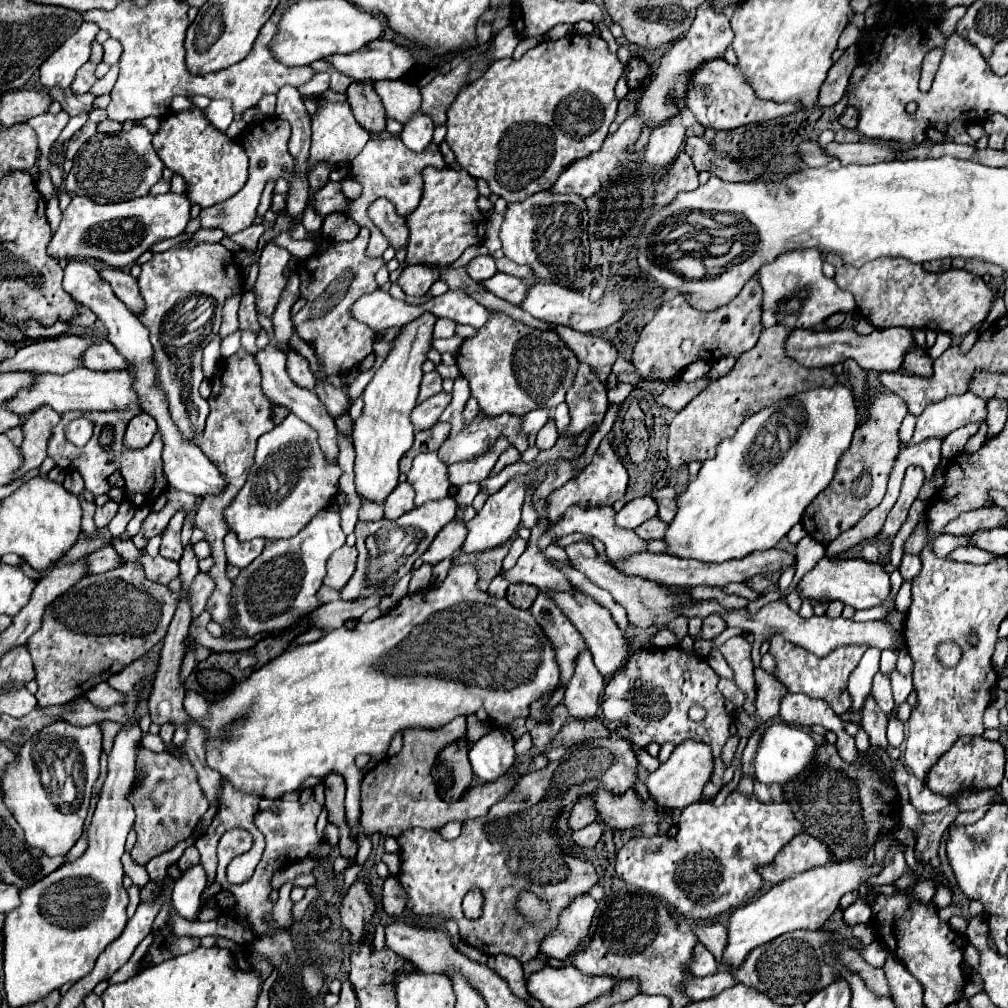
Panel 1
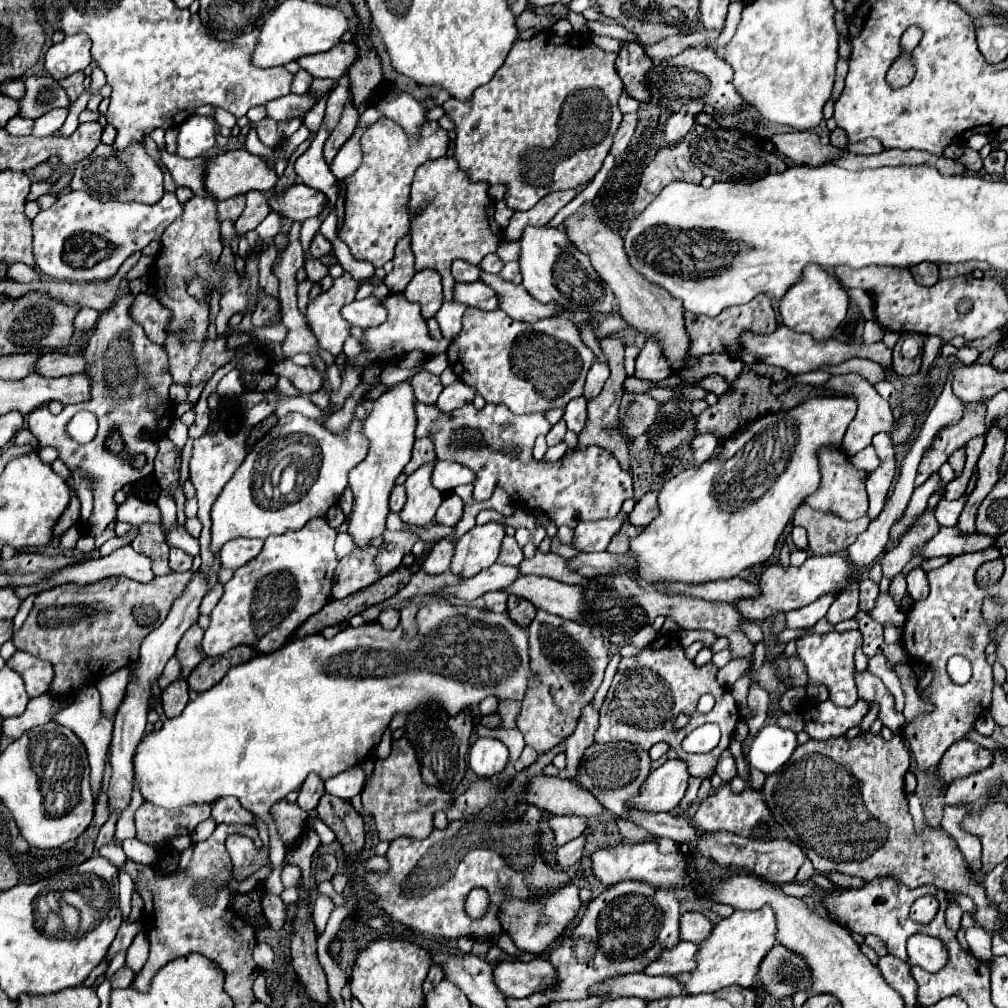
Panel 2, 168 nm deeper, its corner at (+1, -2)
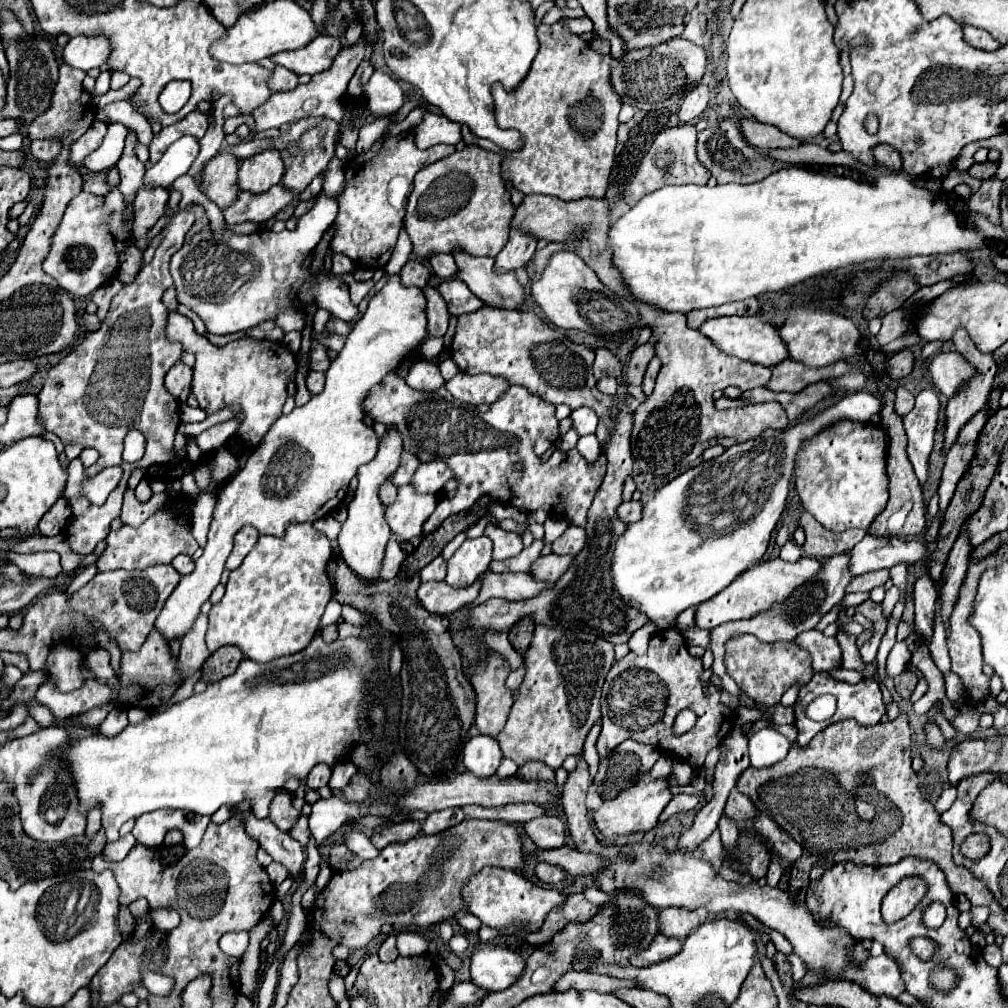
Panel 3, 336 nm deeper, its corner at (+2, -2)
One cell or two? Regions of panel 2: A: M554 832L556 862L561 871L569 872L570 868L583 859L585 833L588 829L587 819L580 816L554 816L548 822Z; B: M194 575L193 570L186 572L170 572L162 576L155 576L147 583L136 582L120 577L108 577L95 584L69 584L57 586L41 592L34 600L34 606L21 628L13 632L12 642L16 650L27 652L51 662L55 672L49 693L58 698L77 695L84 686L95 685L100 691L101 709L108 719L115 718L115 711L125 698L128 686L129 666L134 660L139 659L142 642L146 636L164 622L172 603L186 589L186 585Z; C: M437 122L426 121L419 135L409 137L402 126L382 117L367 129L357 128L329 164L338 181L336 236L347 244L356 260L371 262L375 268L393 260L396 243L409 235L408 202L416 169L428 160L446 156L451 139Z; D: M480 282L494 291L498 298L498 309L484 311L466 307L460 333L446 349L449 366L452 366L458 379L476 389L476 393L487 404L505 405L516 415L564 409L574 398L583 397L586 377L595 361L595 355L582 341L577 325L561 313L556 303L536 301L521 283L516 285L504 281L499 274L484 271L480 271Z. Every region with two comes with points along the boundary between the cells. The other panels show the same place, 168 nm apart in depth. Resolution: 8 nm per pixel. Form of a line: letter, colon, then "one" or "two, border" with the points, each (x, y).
A: two, border (584, 834), (581, 833), (556, 848)
B: two, border (126, 667), (120, 667), (103, 676), (95, 685)
C: two, border (364, 130), (359, 140), (359, 164), (351, 173), (338, 181)
D: two, border (498, 309), (501, 309), (514, 319), (529, 322), (560, 313)

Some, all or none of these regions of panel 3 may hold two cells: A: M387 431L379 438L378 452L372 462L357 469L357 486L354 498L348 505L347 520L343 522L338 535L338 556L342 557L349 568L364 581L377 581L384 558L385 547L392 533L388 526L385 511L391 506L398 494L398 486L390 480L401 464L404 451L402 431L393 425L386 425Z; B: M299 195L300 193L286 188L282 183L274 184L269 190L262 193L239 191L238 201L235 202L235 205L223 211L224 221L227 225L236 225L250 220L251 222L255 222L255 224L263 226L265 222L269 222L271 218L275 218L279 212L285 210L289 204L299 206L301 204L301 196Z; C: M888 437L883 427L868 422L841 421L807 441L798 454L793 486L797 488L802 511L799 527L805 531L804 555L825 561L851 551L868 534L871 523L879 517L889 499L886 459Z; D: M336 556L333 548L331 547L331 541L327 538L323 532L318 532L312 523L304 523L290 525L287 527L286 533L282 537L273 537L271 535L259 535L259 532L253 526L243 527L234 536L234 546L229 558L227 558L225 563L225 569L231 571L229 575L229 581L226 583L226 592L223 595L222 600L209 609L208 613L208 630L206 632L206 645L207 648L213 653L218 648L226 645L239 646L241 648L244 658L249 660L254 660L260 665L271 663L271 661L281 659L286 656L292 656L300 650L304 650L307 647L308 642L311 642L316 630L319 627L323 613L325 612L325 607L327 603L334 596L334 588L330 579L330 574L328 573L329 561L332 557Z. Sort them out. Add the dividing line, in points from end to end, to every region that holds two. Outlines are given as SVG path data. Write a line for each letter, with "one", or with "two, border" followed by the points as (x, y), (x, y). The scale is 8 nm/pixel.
A: two, border (389, 479), (378, 489), (378, 496), (385, 507)
B: one
C: two, border (802, 511), (808, 511), (826, 529), (832, 531), (843, 531), (850, 527), (867, 529)
D: two, border (260, 535), (242, 562), (231, 571)

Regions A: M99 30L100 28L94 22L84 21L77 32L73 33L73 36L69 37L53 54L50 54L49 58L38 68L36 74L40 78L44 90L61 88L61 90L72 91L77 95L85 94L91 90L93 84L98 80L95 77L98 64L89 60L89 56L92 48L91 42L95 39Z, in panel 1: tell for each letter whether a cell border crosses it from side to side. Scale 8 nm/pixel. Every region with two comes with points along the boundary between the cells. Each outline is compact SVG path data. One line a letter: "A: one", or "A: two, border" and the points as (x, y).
A: two, border (89, 60), (76, 72), (70, 86), (71, 90)

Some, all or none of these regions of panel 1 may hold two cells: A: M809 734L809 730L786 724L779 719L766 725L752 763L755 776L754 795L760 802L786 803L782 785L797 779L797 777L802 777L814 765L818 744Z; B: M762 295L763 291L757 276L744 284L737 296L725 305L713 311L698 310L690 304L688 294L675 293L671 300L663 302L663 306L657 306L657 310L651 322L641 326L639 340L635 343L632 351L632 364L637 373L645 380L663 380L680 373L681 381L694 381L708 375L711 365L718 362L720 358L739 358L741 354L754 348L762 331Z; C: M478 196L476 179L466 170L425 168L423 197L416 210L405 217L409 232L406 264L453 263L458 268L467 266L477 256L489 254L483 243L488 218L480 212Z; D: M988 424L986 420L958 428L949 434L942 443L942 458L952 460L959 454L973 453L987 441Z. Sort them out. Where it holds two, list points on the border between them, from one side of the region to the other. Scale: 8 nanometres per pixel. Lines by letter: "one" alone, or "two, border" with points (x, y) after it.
A: two, border (755, 779), (767, 784), (774, 782), (781, 785)
B: two, border (710, 365), (703, 359), (695, 360), (681, 373)
C: two, border (482, 242), (469, 245), (452, 262)
D: two, border (979, 423), (976, 431), (965, 442), (964, 450)

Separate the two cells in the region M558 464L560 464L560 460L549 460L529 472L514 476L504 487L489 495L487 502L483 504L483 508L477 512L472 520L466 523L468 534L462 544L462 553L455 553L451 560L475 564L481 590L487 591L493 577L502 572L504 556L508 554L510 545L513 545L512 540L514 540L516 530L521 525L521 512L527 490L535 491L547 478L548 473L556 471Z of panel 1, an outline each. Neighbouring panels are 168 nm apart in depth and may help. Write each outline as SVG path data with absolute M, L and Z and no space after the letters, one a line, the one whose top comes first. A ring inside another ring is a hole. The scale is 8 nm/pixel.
M560 460L543 462L541 466L537 466L529 472L514 476L504 487L489 495L487 502L483 504L483 508L477 512L477 515L472 520L466 523L468 534L462 544L462 553L488 551L491 548L501 547L509 538L515 537L516 530L521 525L521 512L527 490L535 491L543 483L543 480L547 478L548 473L556 471L558 464L560 464Z
M514 537L505 541L501 547L491 548L488 551L473 553L455 553L452 561L459 563L473 563L478 570L478 584L481 590L487 591L494 576L502 572L504 556L508 554L510 545L513 545Z

